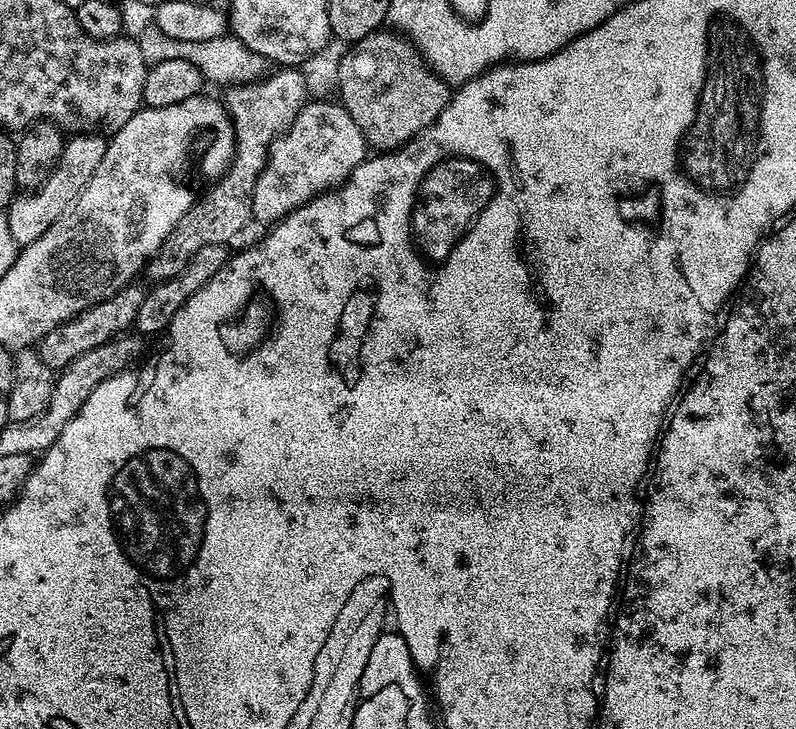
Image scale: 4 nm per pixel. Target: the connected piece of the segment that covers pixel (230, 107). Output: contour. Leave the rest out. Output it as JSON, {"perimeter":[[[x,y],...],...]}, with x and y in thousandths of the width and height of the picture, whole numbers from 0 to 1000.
{"perimeter":[[[357,91],[347,96],[343,104],[337,102],[324,110],[293,114],[285,122],[288,126],[279,132],[279,141],[293,170],[295,209],[291,222],[281,240],[270,248],[273,252],[253,274],[250,270],[242,278],[230,302],[202,332],[202,340],[183,362],[187,385],[219,381],[219,376],[224,376],[224,370],[229,370],[234,359],[239,359],[239,354],[254,343],[254,337],[285,336],[286,329],[294,328],[314,307],[319,250],[337,219],[337,202],[367,171],[369,162],[374,162],[389,137],[387,110],[377,97],[372,91]]]}

